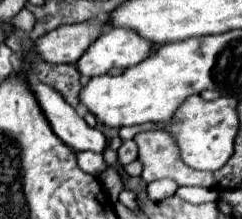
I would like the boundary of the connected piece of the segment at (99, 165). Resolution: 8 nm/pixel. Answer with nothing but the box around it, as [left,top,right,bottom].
[77,151,107,177]

